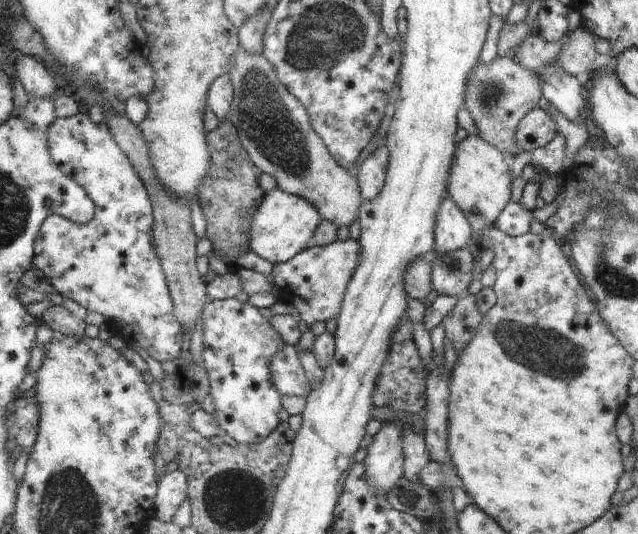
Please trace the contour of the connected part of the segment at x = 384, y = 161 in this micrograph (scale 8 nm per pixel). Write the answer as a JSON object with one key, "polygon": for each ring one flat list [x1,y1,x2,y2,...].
{"polygon":[[387,145,377,148,363,160,357,177,365,201,376,200,382,194,390,166,391,152]]}

